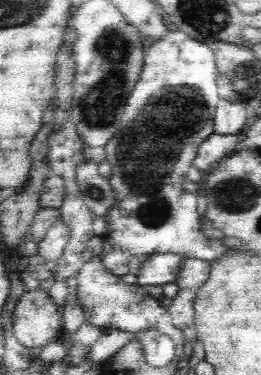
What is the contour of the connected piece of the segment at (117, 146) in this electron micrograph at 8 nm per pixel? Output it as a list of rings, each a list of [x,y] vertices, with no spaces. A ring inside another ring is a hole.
[[[169,29],[162,37],[146,48],[144,65],[127,99],[120,127],[105,146],[105,160],[111,166],[111,187],[115,190],[114,208],[106,217],[106,228],[102,238],[102,254],[99,256],[105,270],[117,276],[138,274],[140,266],[151,255],[164,252],[176,252],[188,258],[215,262],[233,248],[224,246],[219,239],[211,240],[203,235],[200,228],[200,217],[197,212],[197,198],[191,198],[183,191],[187,172],[193,166],[197,149],[203,141],[213,134],[213,117],[220,101],[217,90],[216,60],[210,45],[201,44],[189,38],[184,32]]]

